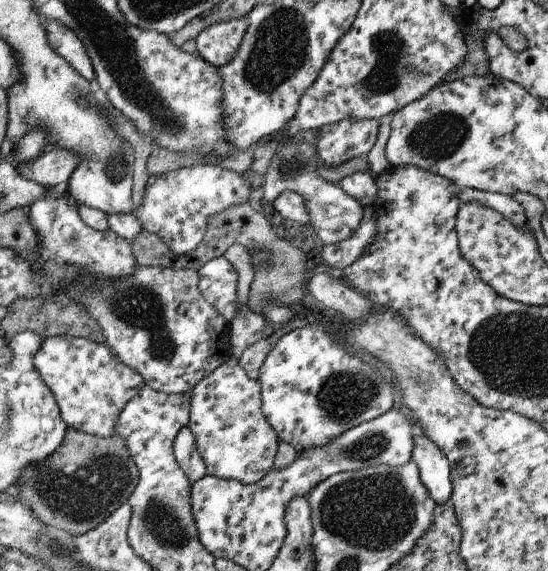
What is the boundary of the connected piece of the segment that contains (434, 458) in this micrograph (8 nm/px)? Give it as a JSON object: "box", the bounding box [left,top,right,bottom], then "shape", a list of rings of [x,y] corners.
{"box":[412,434,452,504],"shape":[[[418,434],[412,461],[420,469],[420,479],[437,504],[447,504],[452,498],[452,469],[448,455],[428,436]]]}

